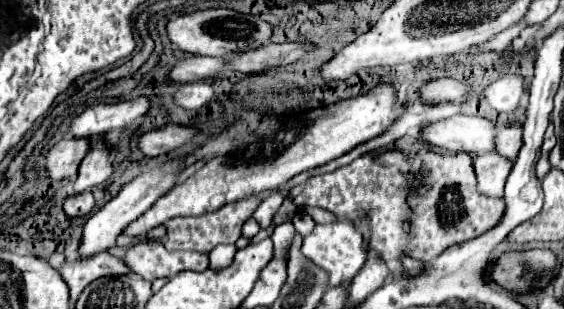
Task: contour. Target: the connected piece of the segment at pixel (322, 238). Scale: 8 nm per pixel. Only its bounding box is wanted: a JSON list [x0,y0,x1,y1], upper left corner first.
[302,220,368,286]

